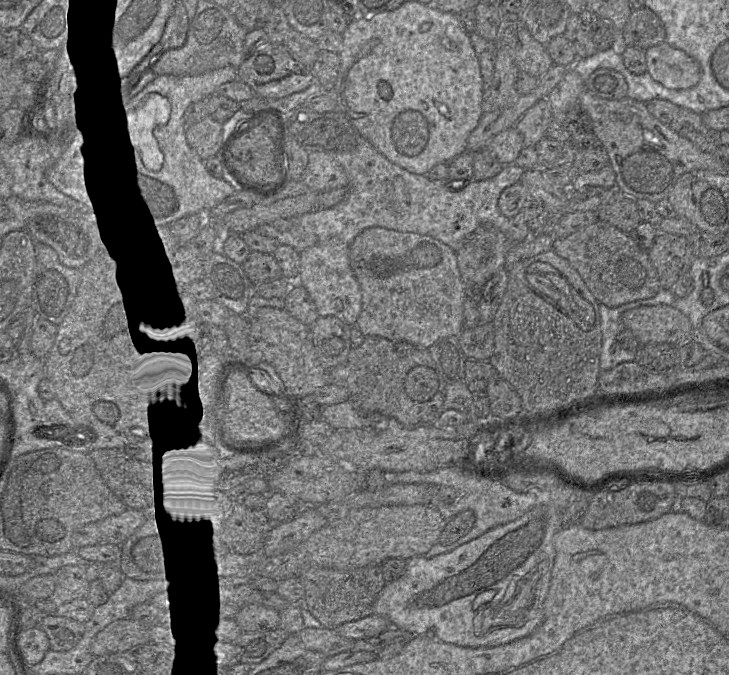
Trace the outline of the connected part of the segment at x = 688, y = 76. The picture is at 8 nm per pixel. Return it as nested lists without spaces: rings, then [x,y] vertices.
[[[663,42],[646,49],[645,55],[647,72],[666,88],[688,89],[700,81],[699,63],[683,50]]]

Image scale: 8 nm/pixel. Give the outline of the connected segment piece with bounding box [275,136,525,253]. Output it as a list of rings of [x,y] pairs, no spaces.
[[[359,136],[359,143],[357,147],[352,151],[310,152],[308,157],[308,165],[305,170],[304,176],[302,177],[302,180],[301,180],[305,185],[307,185],[309,188],[317,192],[327,192],[336,188],[348,187],[349,191],[346,197],[337,205],[331,208],[315,209],[314,211],[307,212],[295,218],[283,218],[283,219],[291,219],[291,222],[292,222],[291,228],[285,232],[279,232],[275,239],[277,240],[278,244],[289,245],[292,248],[294,248],[297,252],[300,253],[306,248],[309,248],[311,246],[318,245],[318,244],[346,244],[349,246],[354,240],[354,238],[363,230],[370,227],[383,227],[383,228],[400,231],[400,232],[417,233],[420,235],[430,236],[448,245],[455,252],[457,252],[462,247],[466,238],[471,233],[473,233],[476,228],[478,228],[481,225],[491,225],[504,234],[507,234],[509,232],[511,219],[507,218],[501,213],[498,207],[498,201],[502,191],[505,188],[521,181],[521,178],[524,172],[525,172],[525,169],[521,168],[520,166],[517,166],[515,163],[512,163],[512,164],[504,165],[503,169],[497,175],[487,180],[455,181],[455,180],[448,179],[446,181],[432,181],[428,178],[427,175],[418,175],[418,174],[410,173],[406,169],[392,163],[384,155],[382,155],[374,146],[372,146],[365,138],[363,138],[362,136]]]

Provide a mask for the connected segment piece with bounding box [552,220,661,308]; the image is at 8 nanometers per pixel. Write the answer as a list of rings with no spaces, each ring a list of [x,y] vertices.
[[[597,220],[566,238],[556,240],[552,249],[579,273],[595,299],[608,307],[613,308],[629,302],[653,298],[661,289],[657,271],[647,251],[642,249],[628,233],[604,221]]]

